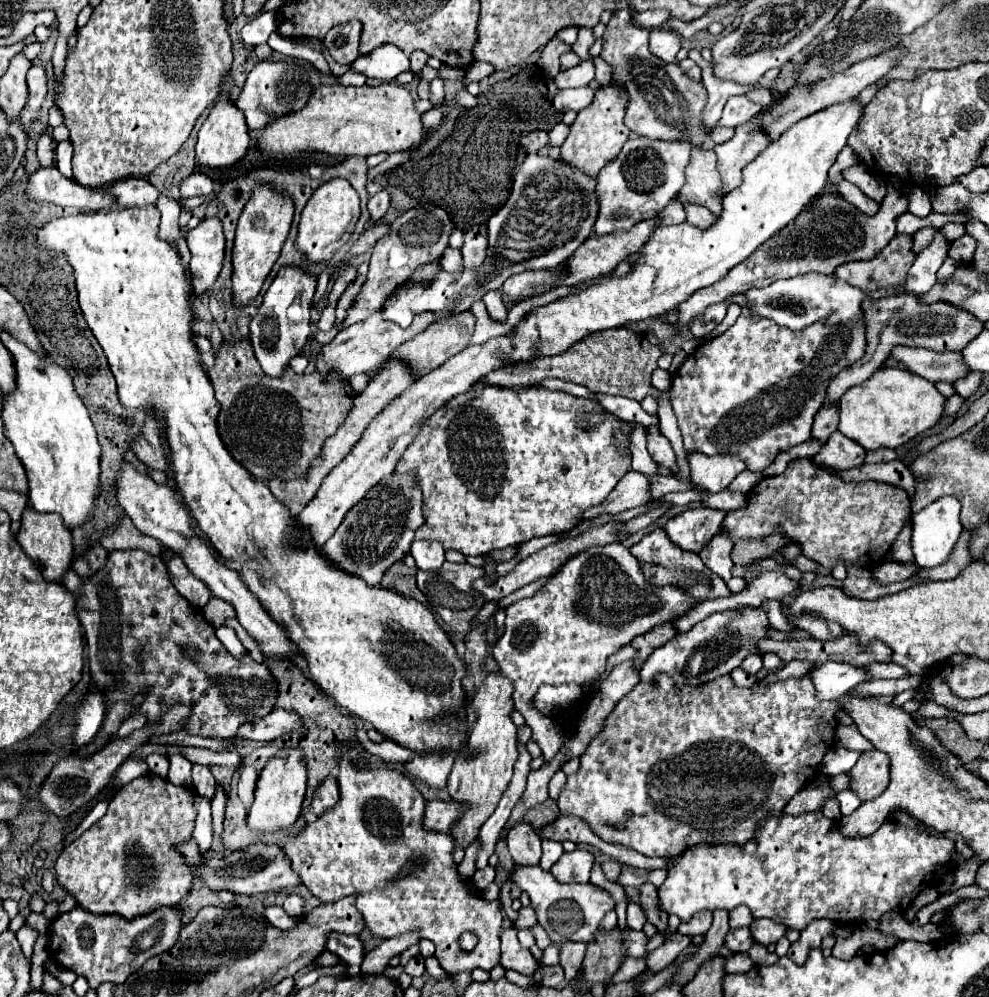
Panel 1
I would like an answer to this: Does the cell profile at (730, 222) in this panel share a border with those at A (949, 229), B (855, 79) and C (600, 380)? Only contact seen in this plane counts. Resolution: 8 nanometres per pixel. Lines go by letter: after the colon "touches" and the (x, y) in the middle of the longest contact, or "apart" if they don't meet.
A: apart
B: touches (813, 112)
C: touches (570, 346)

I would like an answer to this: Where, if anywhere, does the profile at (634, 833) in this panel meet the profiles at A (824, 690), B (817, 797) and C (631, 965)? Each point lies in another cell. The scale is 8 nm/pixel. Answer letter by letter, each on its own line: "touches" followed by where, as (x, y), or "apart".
A: touches (813, 688)
B: touches (790, 800)
C: apart

